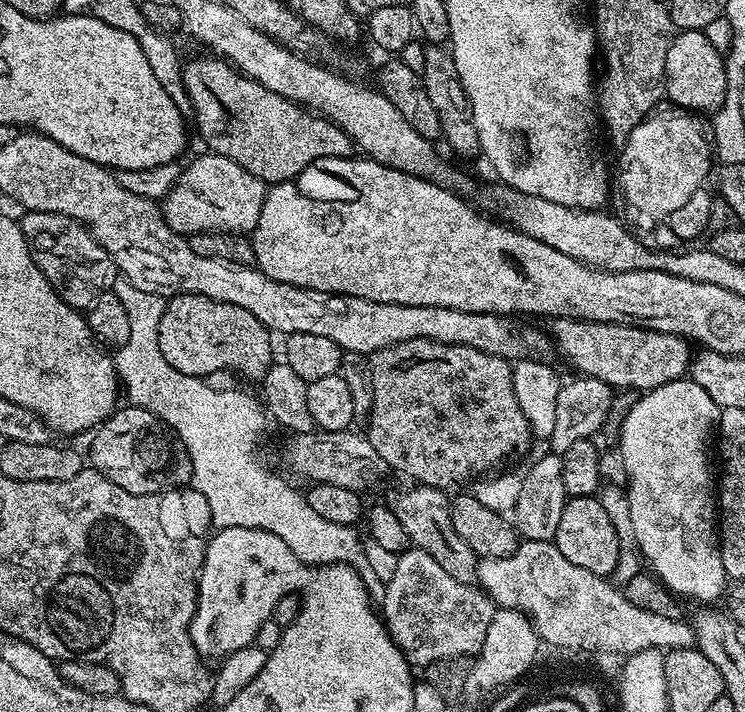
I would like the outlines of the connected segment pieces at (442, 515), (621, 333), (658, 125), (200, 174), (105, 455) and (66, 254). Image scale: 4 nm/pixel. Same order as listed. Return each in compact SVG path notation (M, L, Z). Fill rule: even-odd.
M413 483L408 487L412 488L402 489L390 500L390 506L394 514L398 514L398 522L402 522L409 541L415 547L426 550L426 554L430 554L430 558L434 558L434 562L438 562L438 566L442 566L442 570L450 574L450 578L472 584L478 576L478 558L454 530L449 493L428 484Z
M556 318L550 335L554 348L573 364L582 376L593 376L614 390L635 390L641 394L666 382L681 379L690 368L689 341L678 334L668 334L631 324L590 324L587 320Z
M668 106L668 109L655 114L634 126L634 130L623 141L620 152L620 192L624 195L624 204L632 215L630 224L641 237L653 236L655 243L667 245L668 236L677 236L680 240L692 240L701 231L707 229L708 217L712 215L714 196L708 193L708 175L714 165L714 148L709 133L699 115L685 109Z
M203 154L180 173L178 182L162 201L164 221L181 234L194 232L239 232L248 234L262 214L266 185L242 170L238 162L215 154Z
M117 407L91 436L92 445L86 451L91 467L110 478L114 486L130 490L130 494L149 496L155 492L167 492L169 488L185 487L192 479L192 463L190 454L186 454L186 446L182 446L176 431L150 414L150 410Z
M25 211L23 215L18 223L38 270L42 270L42 274L52 283L52 289L70 307L87 310L102 292L109 291L115 285L118 279L115 262L83 224L66 214L53 212Z

